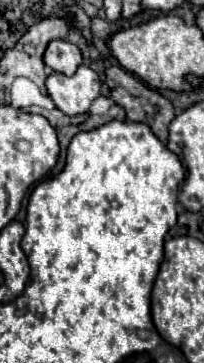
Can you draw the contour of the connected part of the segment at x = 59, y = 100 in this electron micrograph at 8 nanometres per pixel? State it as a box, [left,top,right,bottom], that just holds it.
[45,65,101,117]

